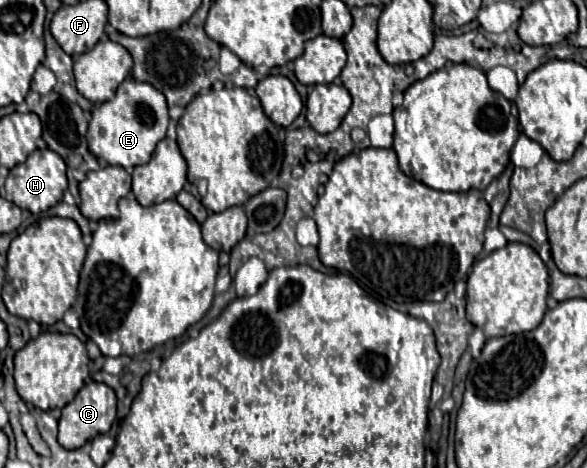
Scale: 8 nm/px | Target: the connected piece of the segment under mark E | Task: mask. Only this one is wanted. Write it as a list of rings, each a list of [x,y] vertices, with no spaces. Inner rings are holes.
[[[128,77],[116,91],[112,101],[104,101],[92,109],[92,119],[88,123],[88,149],[90,153],[108,165],[136,167],[150,161],[150,155],[160,139],[166,137],[170,123],[166,97],[150,83],[136,81]]]

